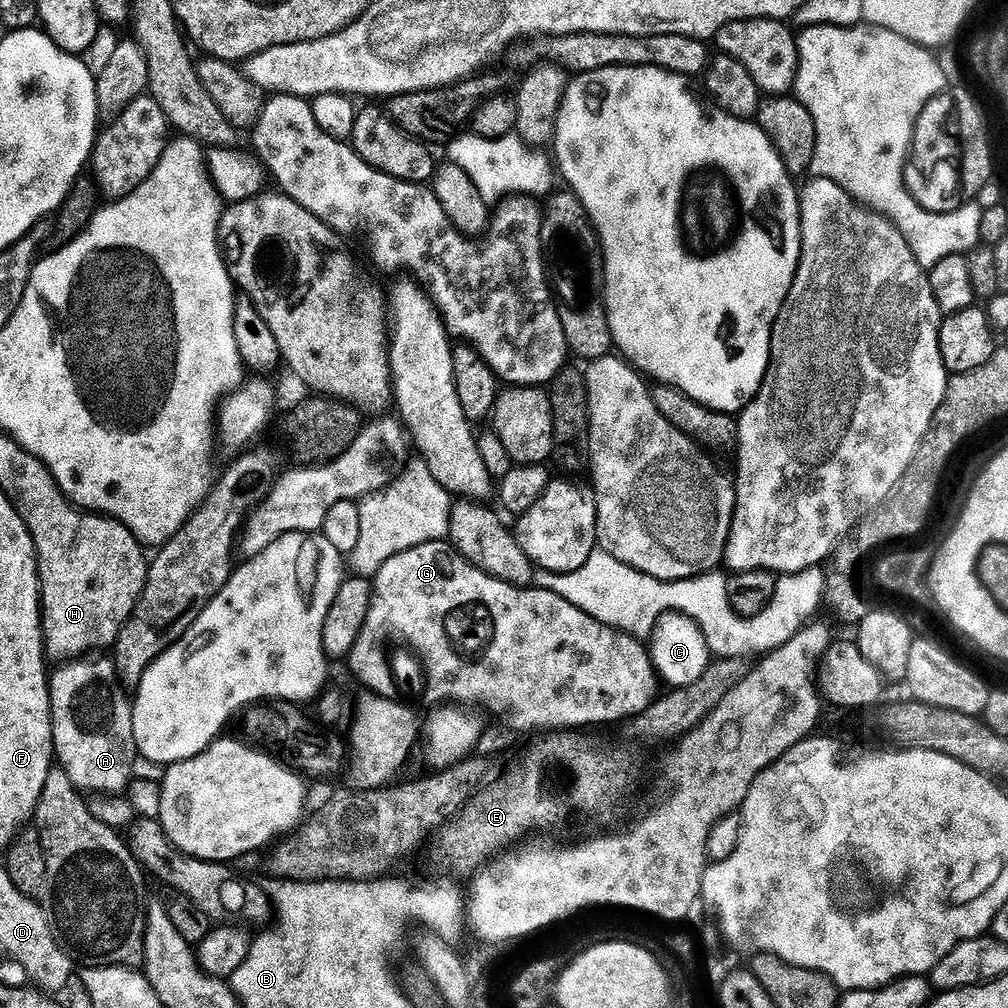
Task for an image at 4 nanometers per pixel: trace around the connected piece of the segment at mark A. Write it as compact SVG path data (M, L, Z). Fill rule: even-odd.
M81 658L63 665L65 670L72 670L72 696L52 696L52 747L59 767L63 768L70 782L74 782L81 793L115 797L128 792L128 783L133 783L134 780L132 767L138 759L132 717L133 701L130 699L129 689L124 687L116 673L114 660L92 659L96 658Z

